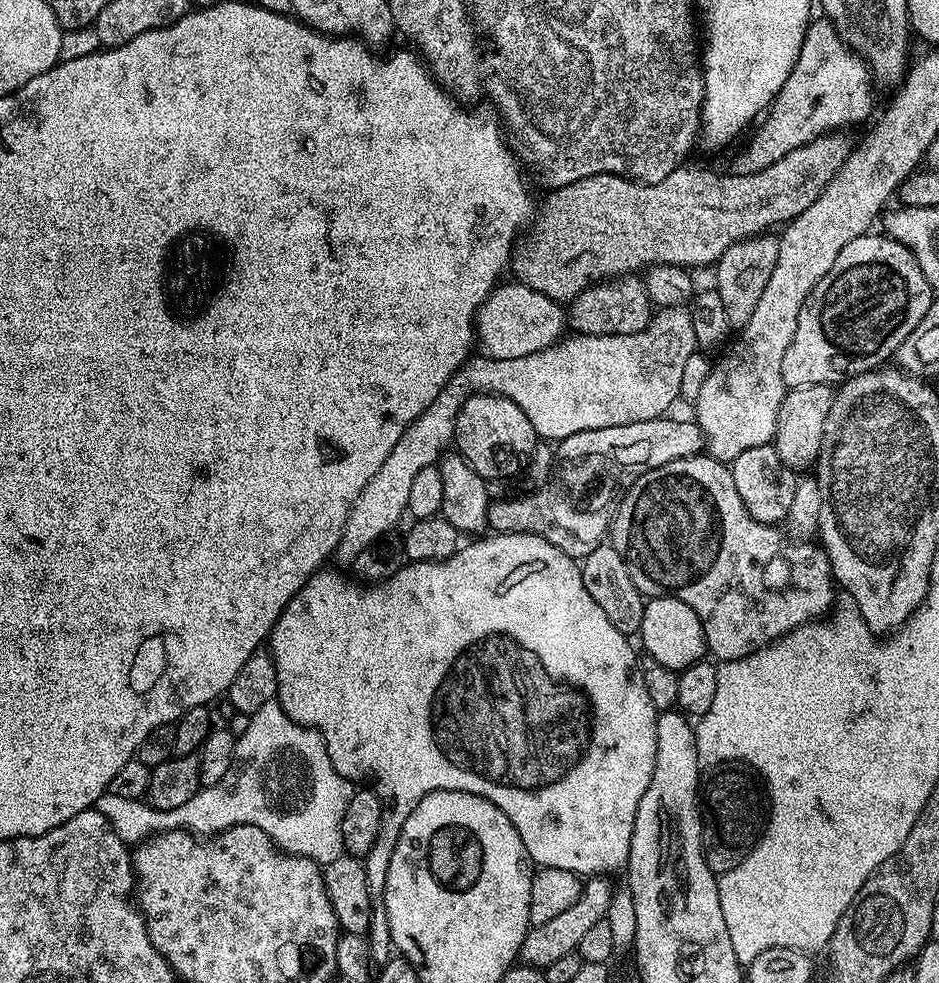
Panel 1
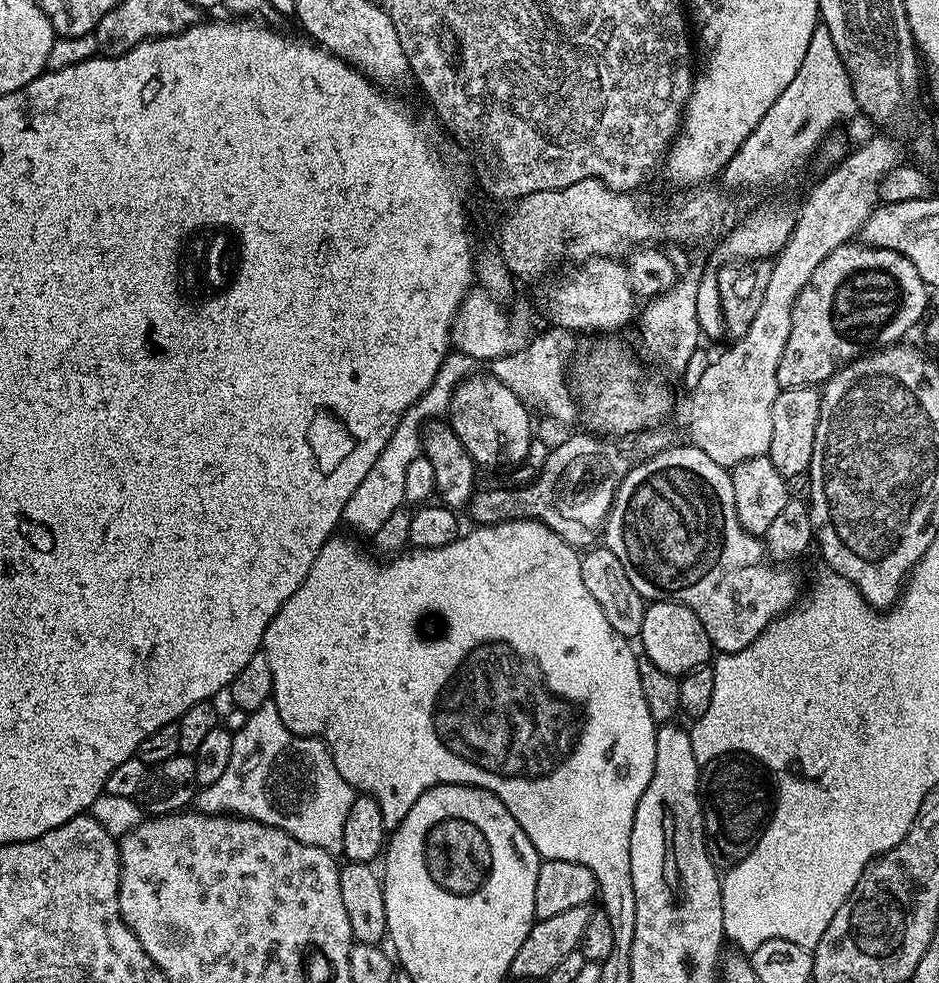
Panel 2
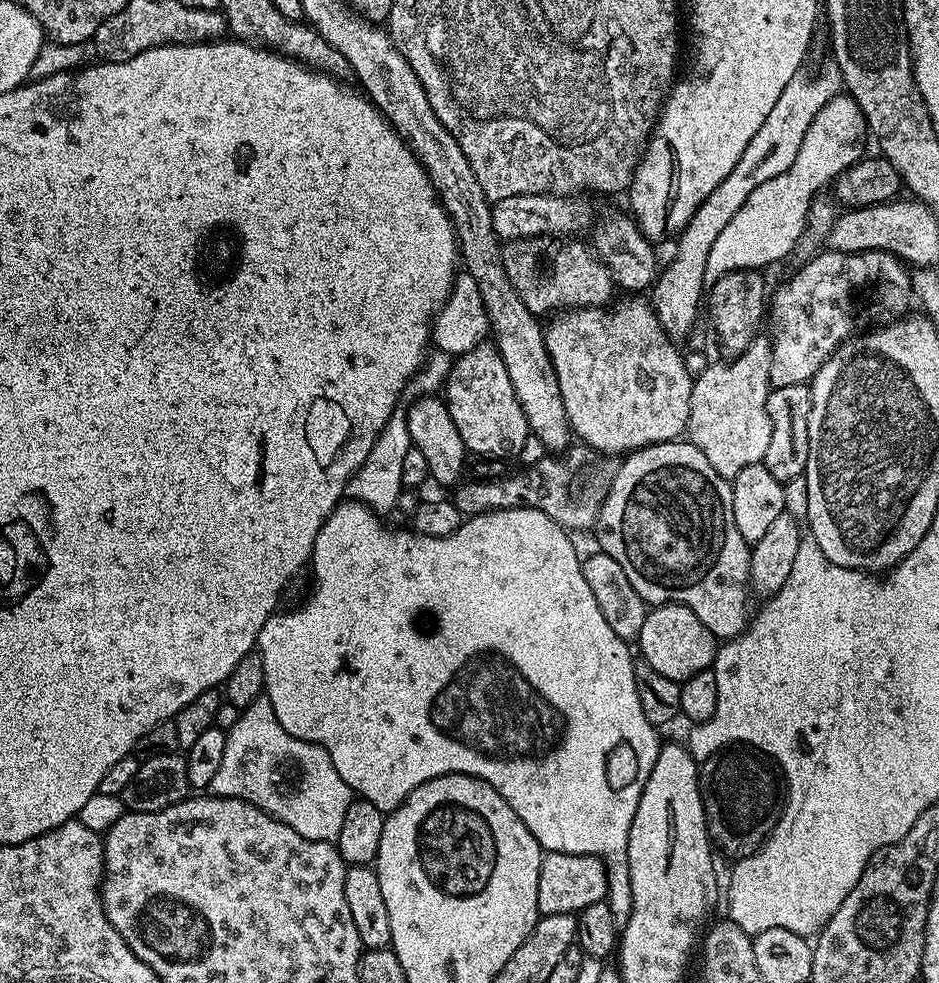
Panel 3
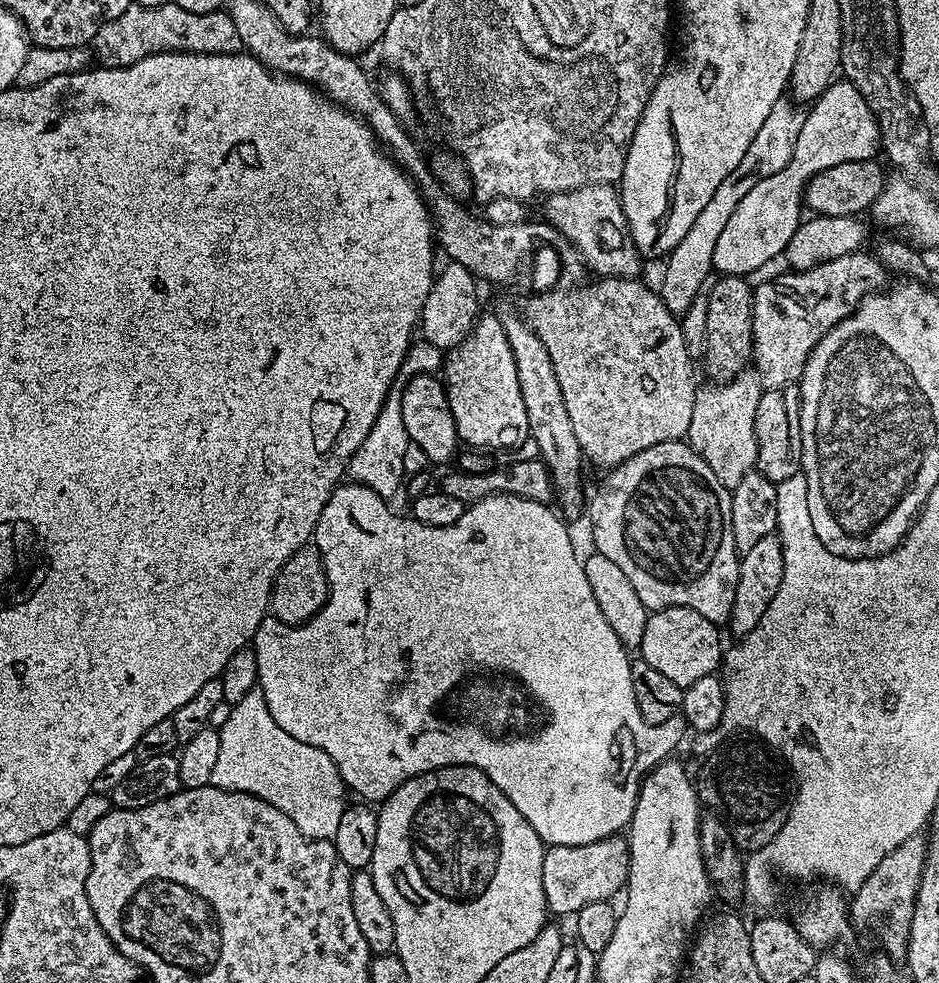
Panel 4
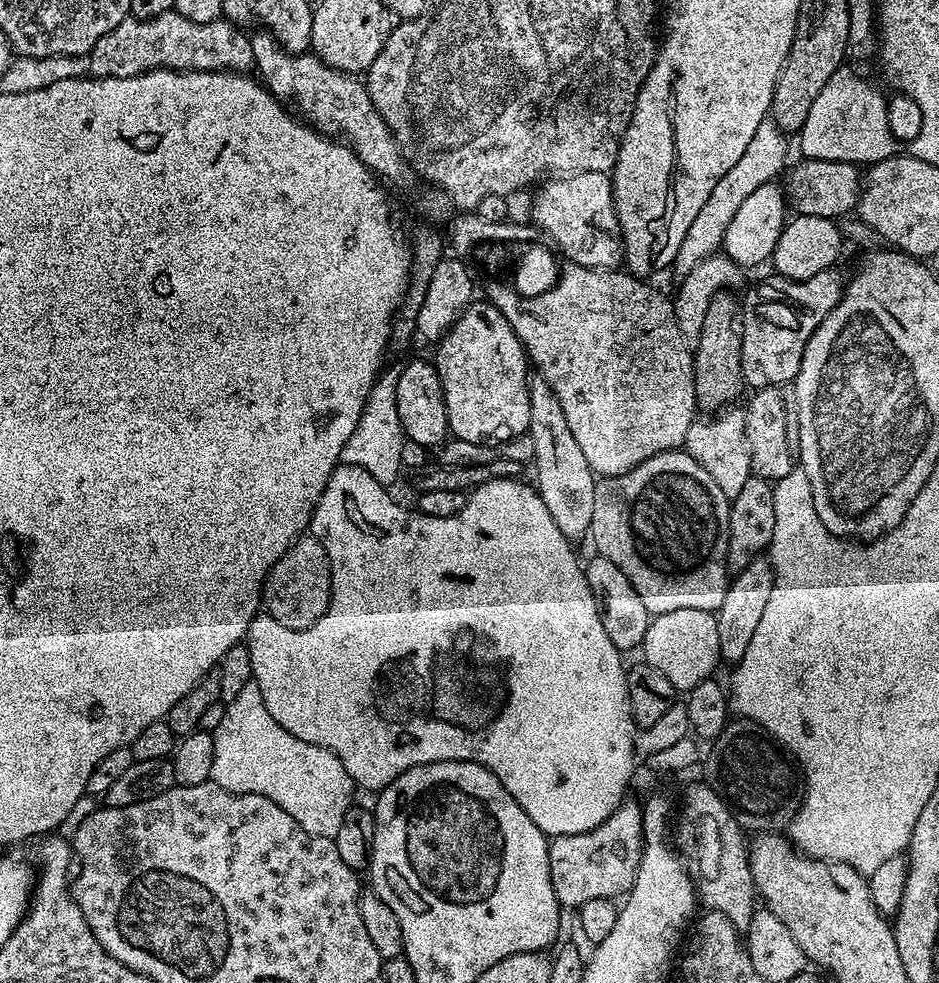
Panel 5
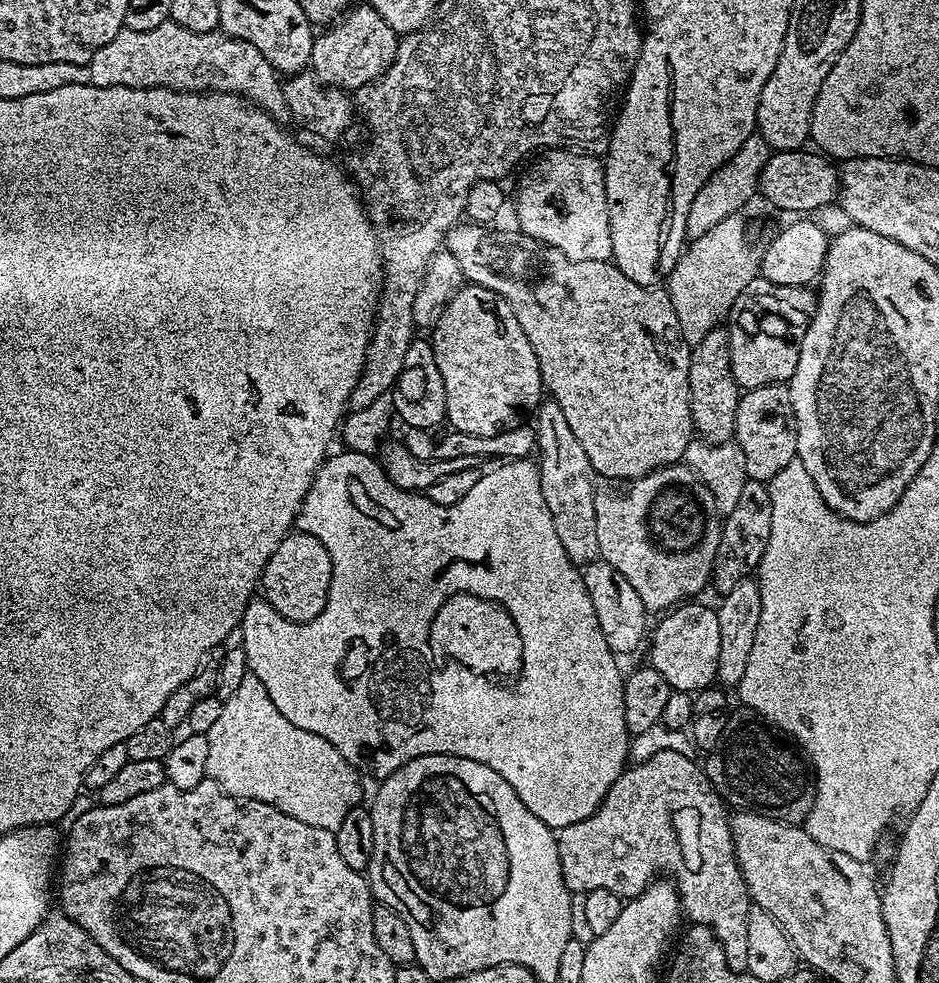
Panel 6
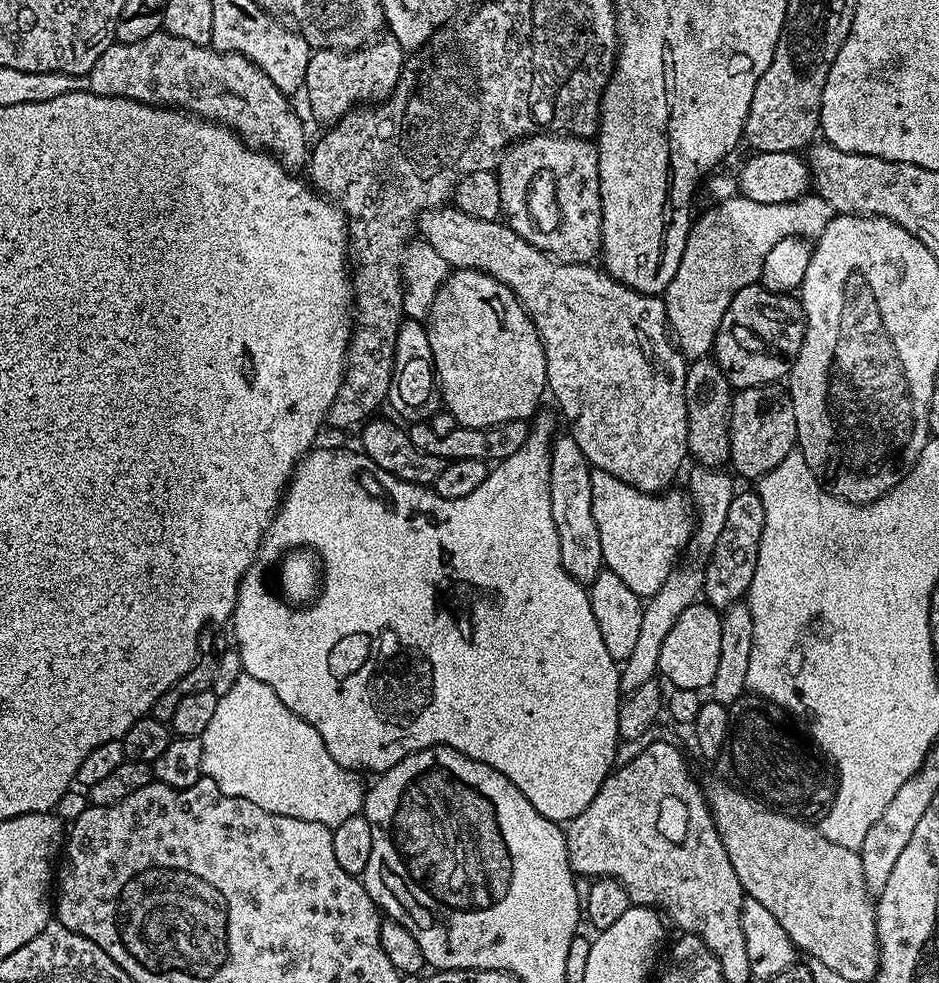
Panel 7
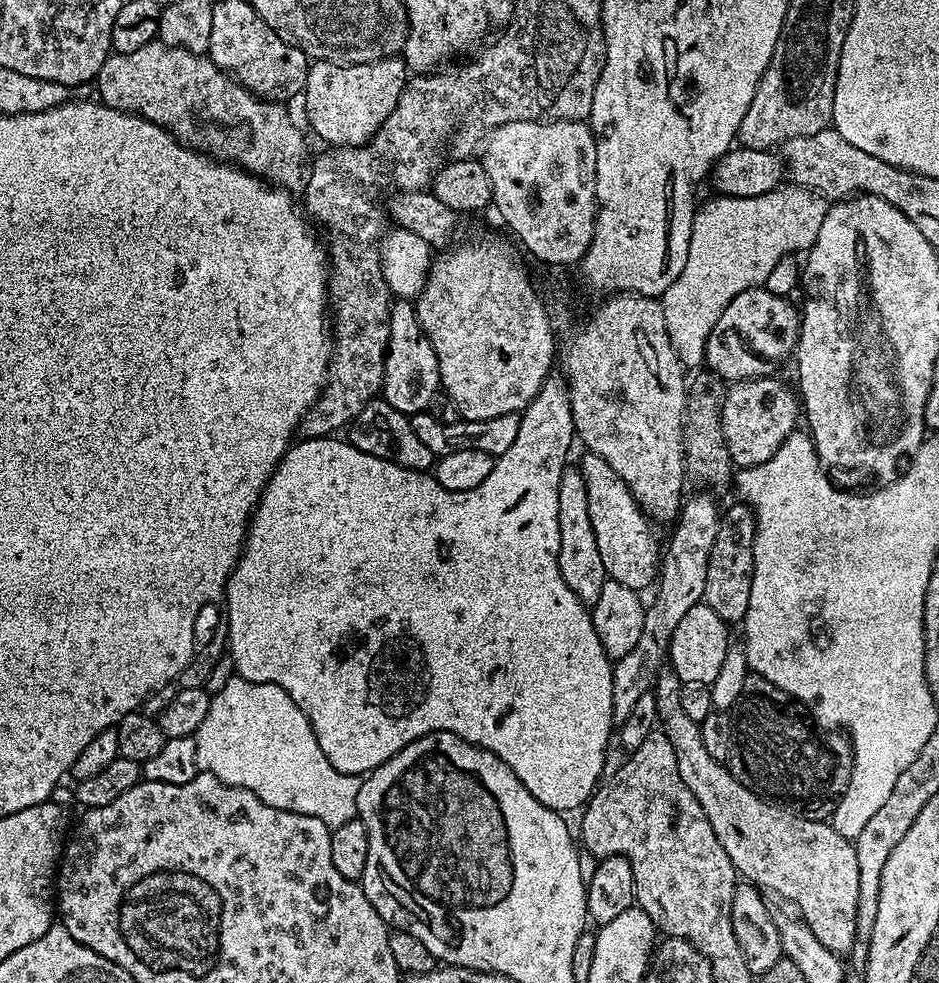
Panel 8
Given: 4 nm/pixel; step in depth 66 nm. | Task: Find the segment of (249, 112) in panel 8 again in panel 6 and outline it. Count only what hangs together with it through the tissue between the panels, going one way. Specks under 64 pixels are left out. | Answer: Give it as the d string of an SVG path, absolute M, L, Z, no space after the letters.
M174 21L162 22L162 26L154 26L154 30L130 30L121 28L120 32L94 58L88 63L90 70L90 84L98 86L130 86L131 88L169 88L175 92L234 92L244 97L249 104L254 104L267 112L275 120L281 122L289 119L286 98L283 97L281 81L278 73L266 58L262 58L250 42L242 42L233 36L226 36L223 32L194 32L186 30L184 26L178 26Z

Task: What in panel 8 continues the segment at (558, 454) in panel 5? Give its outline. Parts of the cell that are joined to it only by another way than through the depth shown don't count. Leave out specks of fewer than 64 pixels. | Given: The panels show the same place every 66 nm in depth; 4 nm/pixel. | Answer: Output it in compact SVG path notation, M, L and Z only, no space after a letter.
M565 467L558 482L558 570L562 570L562 582L574 590L585 606L598 602L598 594L608 579L606 566L602 566L602 554L598 554L598 538L594 538L594 526L590 526L590 502L586 502L586 484L582 482L579 467Z

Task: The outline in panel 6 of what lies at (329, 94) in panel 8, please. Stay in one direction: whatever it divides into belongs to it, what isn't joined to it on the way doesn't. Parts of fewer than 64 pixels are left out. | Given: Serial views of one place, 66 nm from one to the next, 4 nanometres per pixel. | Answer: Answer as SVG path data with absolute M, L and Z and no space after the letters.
M367 2L349 7L342 18L321 32L312 42L310 72L329 88L355 90L371 84L387 70L396 53L398 33Z

